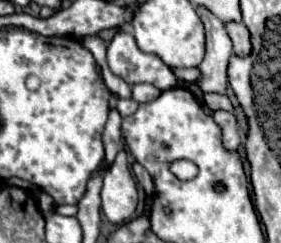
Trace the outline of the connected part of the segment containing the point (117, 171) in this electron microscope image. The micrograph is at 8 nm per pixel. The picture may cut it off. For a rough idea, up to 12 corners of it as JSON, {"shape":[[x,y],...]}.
{"shape":[[123,141],[103,177],[101,209],[115,225],[137,209]]}

